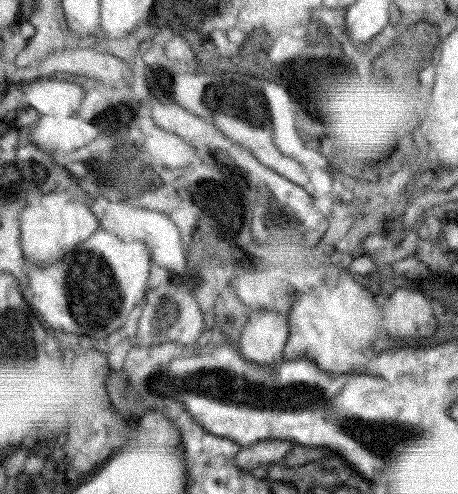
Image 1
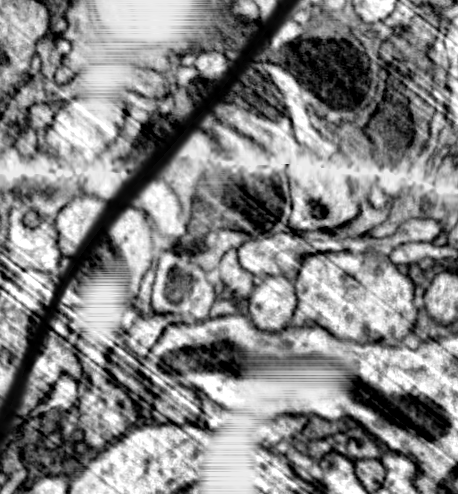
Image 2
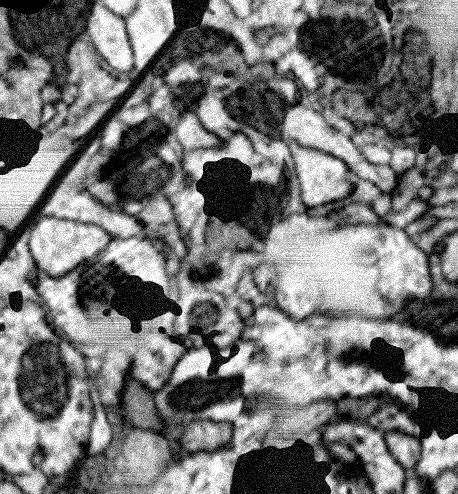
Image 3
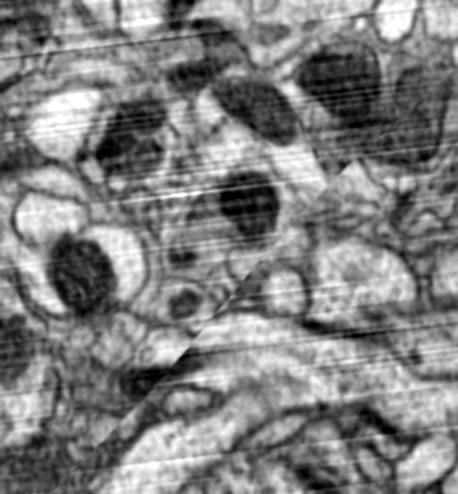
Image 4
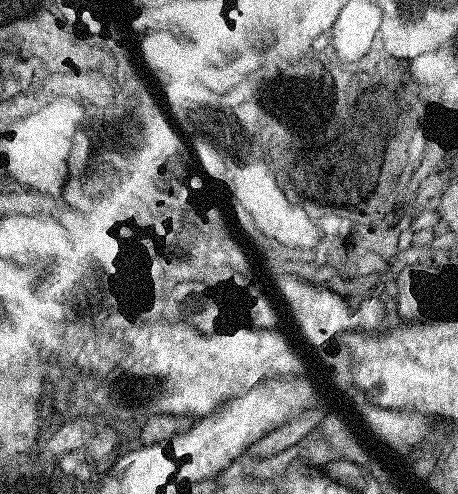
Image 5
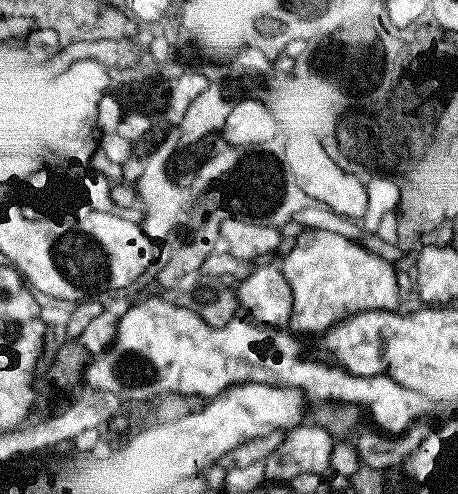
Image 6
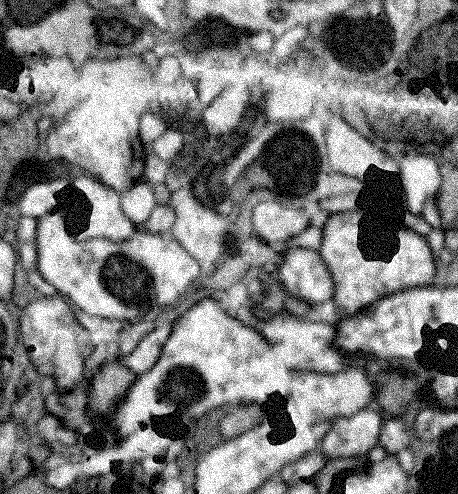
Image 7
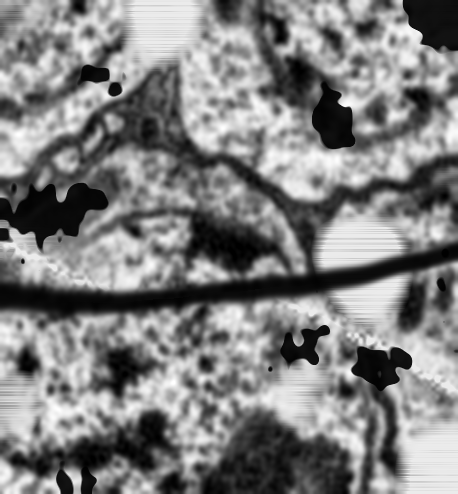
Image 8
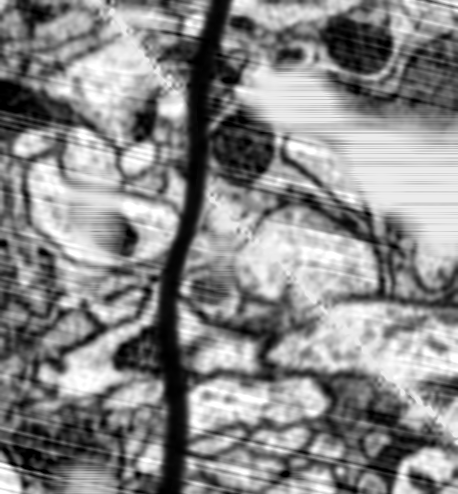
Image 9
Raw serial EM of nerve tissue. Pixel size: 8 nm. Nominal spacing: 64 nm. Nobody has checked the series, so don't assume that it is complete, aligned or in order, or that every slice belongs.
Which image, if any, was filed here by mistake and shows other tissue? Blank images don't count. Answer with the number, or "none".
8

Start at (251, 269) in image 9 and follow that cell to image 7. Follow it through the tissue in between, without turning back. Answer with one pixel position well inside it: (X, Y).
(303, 273)

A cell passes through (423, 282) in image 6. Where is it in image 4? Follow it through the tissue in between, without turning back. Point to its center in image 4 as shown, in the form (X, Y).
(454, 276)

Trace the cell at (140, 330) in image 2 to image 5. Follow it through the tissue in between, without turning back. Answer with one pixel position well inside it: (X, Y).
(98, 355)

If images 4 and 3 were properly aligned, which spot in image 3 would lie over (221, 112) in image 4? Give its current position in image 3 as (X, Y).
(224, 118)

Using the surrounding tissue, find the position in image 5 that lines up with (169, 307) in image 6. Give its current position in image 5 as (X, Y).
(164, 318)

